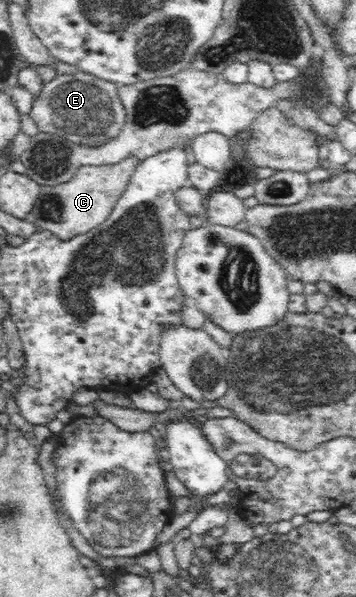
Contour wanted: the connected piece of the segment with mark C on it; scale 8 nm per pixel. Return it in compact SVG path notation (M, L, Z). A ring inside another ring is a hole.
M128 157L116 165L80 167L71 181L58 186L42 186L42 193L25 220L40 230L53 233L62 241L71 241L78 235L84 235L100 227L110 217L138 164L138 159Z

